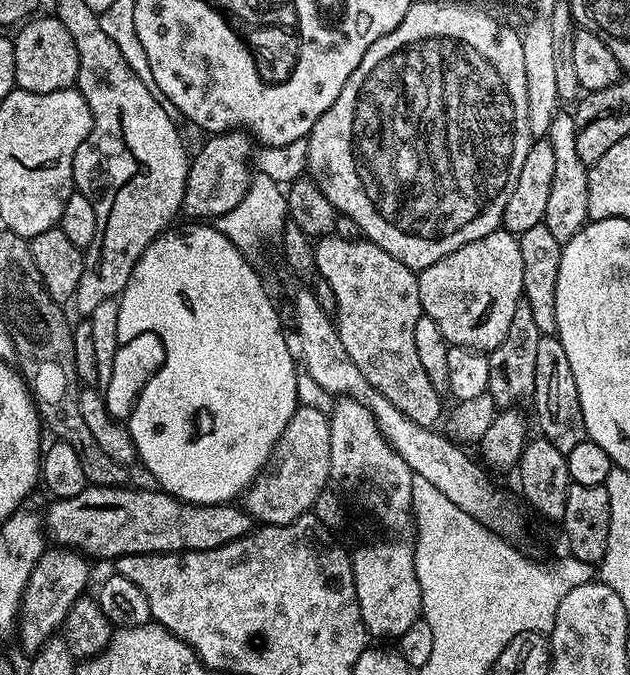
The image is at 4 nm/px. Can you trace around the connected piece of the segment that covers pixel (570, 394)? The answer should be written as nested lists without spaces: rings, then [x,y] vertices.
[[[541,335],[538,342],[538,358],[534,374],[534,390],[530,397],[536,403],[536,420],[540,423],[539,435],[549,440],[558,450],[568,453],[586,438],[582,402],[578,398],[578,382],[574,382],[574,370],[562,350],[562,342],[555,335]]]

